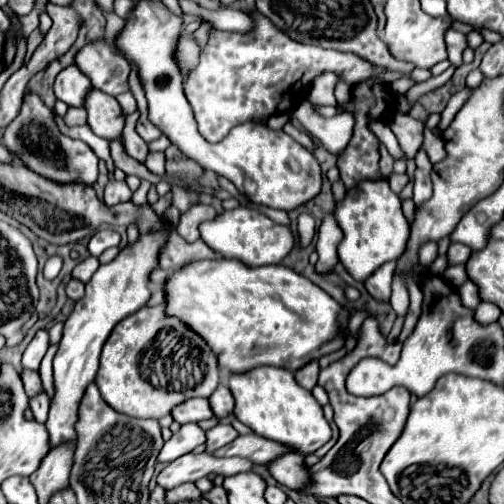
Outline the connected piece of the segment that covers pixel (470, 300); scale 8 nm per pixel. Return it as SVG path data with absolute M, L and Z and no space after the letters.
M467 279L467 281L459 287L459 295L461 295L461 301L463 301L463 305L465 305L465 307L475 309L475 307L481 303L479 287L477 287L471 279Z

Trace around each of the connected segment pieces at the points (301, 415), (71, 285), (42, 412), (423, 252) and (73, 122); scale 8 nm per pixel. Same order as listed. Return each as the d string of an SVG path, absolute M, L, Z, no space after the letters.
M261 365L249 373L227 373L227 385L235 397L235 417L257 435L287 443L299 453L315 453L331 439L331 427L311 391L303 389L289 369Z
M71 279L69 283L67 283L67 295L71 297L71 299L81 299L85 294L85 285L81 283L81 281L77 281L77 279Z
M39 393L35 399L31 399L31 411L33 411L33 417L39 423L45 423L47 413L49 413L49 397L47 397L47 393Z
M425 243L419 249L419 261L425 269L429 269L433 265L433 261L437 259L437 243Z
M69 107L67 115L63 117L67 127L79 127L79 125L87 125L87 113L85 109L77 109L77 107Z

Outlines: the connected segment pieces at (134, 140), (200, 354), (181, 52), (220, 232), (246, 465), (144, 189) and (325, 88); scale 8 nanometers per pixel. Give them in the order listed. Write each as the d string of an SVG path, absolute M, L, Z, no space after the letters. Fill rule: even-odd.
M138 110L126 116L122 143L129 156L144 164L149 149L147 143L135 131L135 126L139 117L140 112Z
M163 303L139 309L113 329L107 343L103 345L101 367L95 381L99 385L101 397L115 411L125 413L129 417L159 419L163 415L169 415L175 405L187 399L209 397L213 389L217 389L219 385L219 365L209 345L197 333L193 333L193 329L189 329L183 321L179 321L173 315L167 315ZM165 325L173 325L173 337L177 337L177 341L169 349L157 349L155 341Z
M181 37L179 47L177 47L177 61L179 61L181 69L183 69L183 75L187 75L197 65L199 53L201 53L201 49L195 45L193 39Z
M237 207L233 211L219 213L213 221L207 221L201 225L201 239L221 253L225 259L237 259L245 263L247 267L259 267L259 265L273 265L281 263L295 247L295 235L291 227L279 225L265 217L263 213L247 207Z
M189 453L173 463L169 463L159 475L157 475L157 485L161 485L165 491L187 483L187 481L197 481L201 477L207 477L209 473L217 475L235 475L251 469L251 461L245 461L241 457L231 457L231 459L219 459L209 453Z
M142 180L140 187L134 192L132 201L133 203L140 207L147 203L147 193L151 188L151 184L148 181Z
M323 75L321 79L317 77L315 81L313 81L313 85L311 85L311 89L309 89L309 101L313 103L313 105L331 105L333 107L333 87L335 87L335 83L339 81L339 77L337 75Z

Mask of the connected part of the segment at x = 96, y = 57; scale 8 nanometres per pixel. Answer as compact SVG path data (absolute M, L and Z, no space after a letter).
M103 41L89 43L75 55L77 67L91 79L93 87L117 97L129 89L129 63Z

